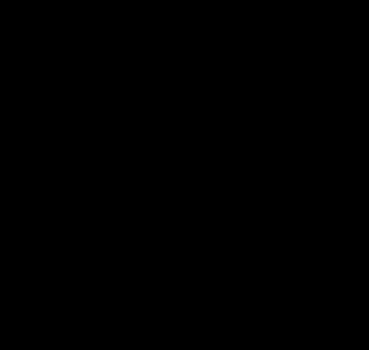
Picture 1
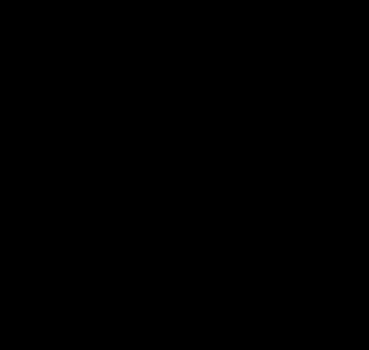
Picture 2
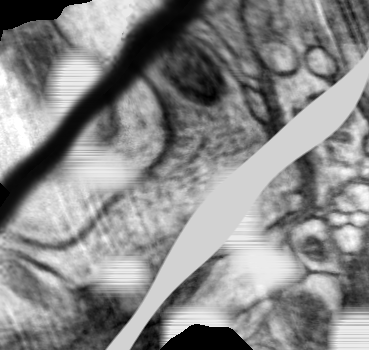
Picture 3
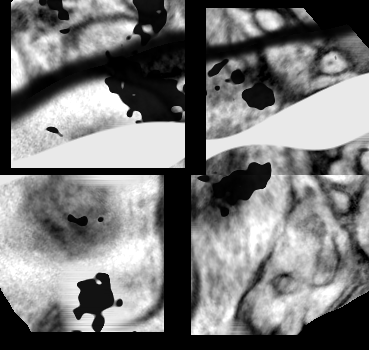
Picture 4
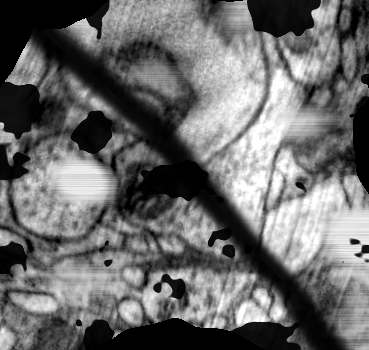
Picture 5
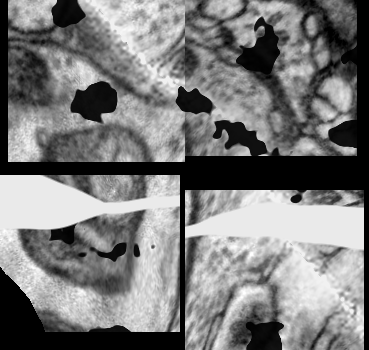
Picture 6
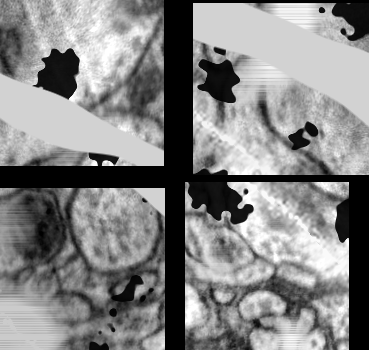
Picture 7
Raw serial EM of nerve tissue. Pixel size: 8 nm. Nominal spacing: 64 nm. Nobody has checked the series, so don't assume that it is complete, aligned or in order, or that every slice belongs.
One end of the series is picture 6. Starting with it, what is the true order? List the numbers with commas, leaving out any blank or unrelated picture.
6, 3, 5, 4, 7

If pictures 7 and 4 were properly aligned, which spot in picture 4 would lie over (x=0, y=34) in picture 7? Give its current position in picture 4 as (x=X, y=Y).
(x=55, y=220)

